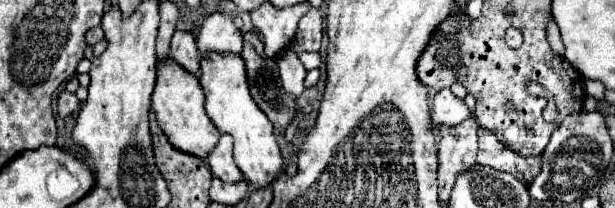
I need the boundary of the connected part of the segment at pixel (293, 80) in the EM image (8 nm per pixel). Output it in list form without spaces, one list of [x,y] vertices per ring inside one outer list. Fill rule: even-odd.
[[[286,48],[282,54],[276,58],[278,70],[280,70],[280,80],[286,92],[300,96],[304,90],[304,78],[306,78],[306,68],[298,60],[298,54],[292,48]]]

